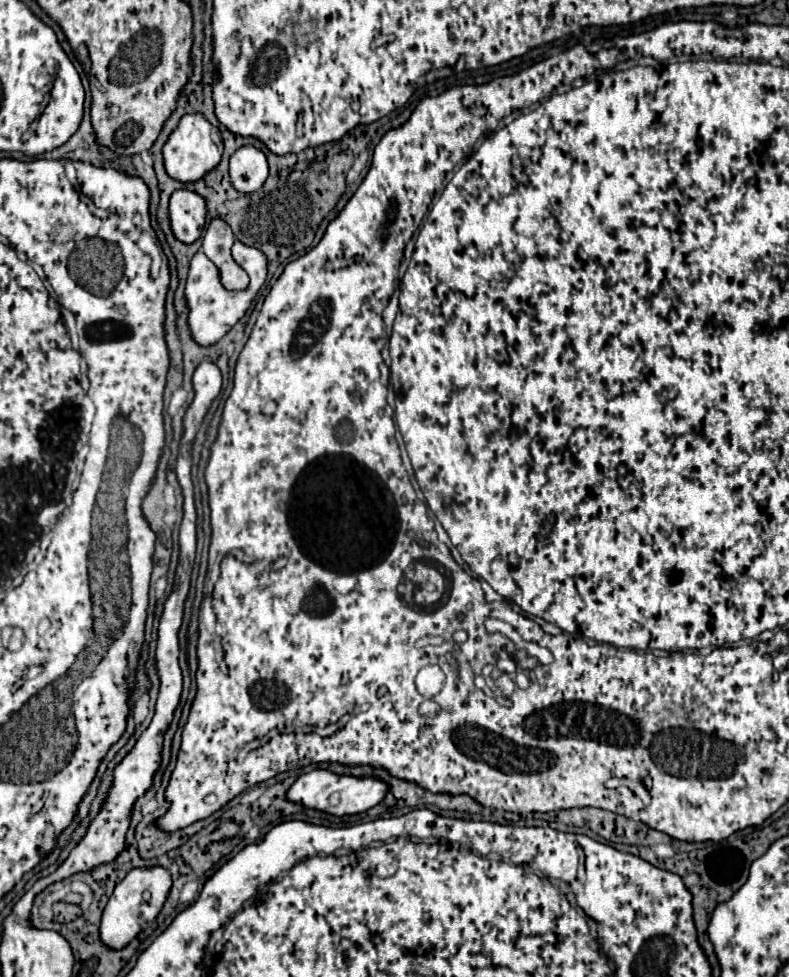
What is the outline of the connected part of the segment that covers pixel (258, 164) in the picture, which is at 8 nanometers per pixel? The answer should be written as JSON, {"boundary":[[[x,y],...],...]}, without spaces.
{"boundary":[[[255,146],[239,148],[229,162],[231,184],[239,192],[257,192],[267,180],[269,164],[265,154]]]}

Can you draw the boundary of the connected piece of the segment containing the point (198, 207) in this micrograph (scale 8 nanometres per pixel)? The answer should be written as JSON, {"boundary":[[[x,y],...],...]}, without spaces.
{"boundary":[[[177,190],[169,202],[169,216],[171,216],[171,230],[175,238],[185,244],[195,242],[205,226],[207,218],[207,204],[191,190]]]}

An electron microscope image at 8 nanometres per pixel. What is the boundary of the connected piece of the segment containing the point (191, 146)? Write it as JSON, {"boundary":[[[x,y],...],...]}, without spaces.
{"boundary":[[[185,114],[181,118],[177,130],[169,136],[169,140],[163,146],[165,170],[171,178],[175,178],[179,182],[195,182],[201,176],[205,176],[205,172],[213,170],[219,164],[221,154],[223,154],[223,146],[220,144],[222,137],[219,130],[212,131],[213,134],[216,133],[216,136],[211,136],[213,135],[211,130],[213,130],[213,126],[203,114]]]}

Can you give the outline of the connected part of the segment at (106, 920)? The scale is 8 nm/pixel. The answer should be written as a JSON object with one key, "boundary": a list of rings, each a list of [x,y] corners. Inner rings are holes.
{"boundary":[[[161,866],[133,868],[119,882],[119,886],[111,894],[111,898],[103,910],[103,918],[101,918],[101,940],[103,940],[103,944],[107,944],[109,948],[115,948],[115,950],[127,946],[141,932],[141,924],[155,920],[155,916],[161,912],[161,908],[169,896],[169,890],[171,890],[171,876],[169,876],[167,868],[161,868]],[[145,890],[151,892],[149,900],[143,900]]]}

